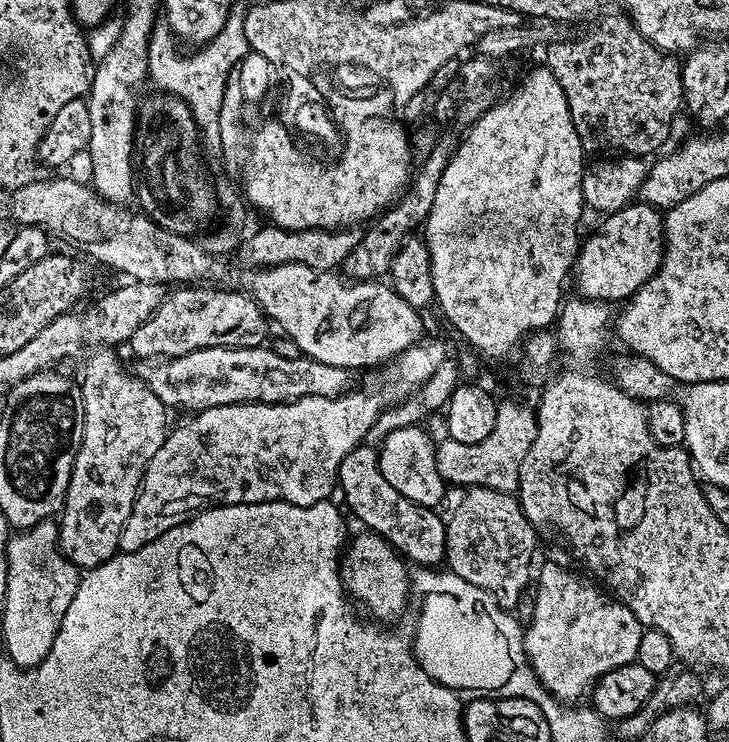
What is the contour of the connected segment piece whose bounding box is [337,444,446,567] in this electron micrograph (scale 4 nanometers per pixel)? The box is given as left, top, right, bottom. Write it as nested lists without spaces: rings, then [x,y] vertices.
[[[370,444],[360,445],[352,450],[342,460],[342,464],[339,467],[337,476],[339,491],[342,490],[344,492],[344,498],[349,508],[363,523],[361,525],[369,531],[375,532],[376,535],[383,536],[405,559],[408,559],[410,562],[412,560],[415,565],[421,567],[435,567],[439,565],[445,559],[446,554],[446,525],[443,517],[441,516],[440,518],[435,509],[419,506],[395,490],[382,476],[379,468],[378,453],[379,451],[374,446],[373,448],[370,447]]]

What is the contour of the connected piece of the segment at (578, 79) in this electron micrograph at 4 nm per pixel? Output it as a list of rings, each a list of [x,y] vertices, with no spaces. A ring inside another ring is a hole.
[[[627,15],[608,16],[601,22],[597,28],[589,30],[585,36],[576,36],[573,40],[560,40],[557,44],[549,43],[548,60],[546,67],[552,71],[554,78],[558,78],[558,86],[562,86],[562,94],[566,94],[566,106],[570,106],[570,118],[574,122],[574,130],[578,134],[578,138],[582,142],[582,146],[589,153],[594,154],[623,154],[625,156],[637,156],[648,158],[651,152],[659,153],[664,143],[668,140],[668,135],[672,132],[672,119],[676,116],[676,111],[681,111],[682,101],[684,99],[684,83],[680,77],[682,64],[675,55],[662,52],[647,40],[641,32],[638,31],[635,24],[628,19]]]

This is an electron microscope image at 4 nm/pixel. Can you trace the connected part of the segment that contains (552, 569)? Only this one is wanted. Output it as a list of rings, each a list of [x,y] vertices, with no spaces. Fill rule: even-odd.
[[[548,562],[539,574],[537,571],[536,582],[537,578],[532,615],[528,620],[530,624],[528,626],[527,623],[523,631],[525,652],[544,688],[561,702],[574,702],[572,700],[581,696],[584,687],[586,690],[604,674],[635,661],[644,627],[625,604],[600,589],[589,577],[582,578],[570,570],[559,568],[554,562]]]

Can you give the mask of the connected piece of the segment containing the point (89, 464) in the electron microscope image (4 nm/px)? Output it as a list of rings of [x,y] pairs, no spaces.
[[[100,346],[93,352],[96,353],[89,358],[84,368],[84,380],[79,381],[84,407],[82,442],[64,495],[64,507],[58,516],[60,552],[75,568],[81,570],[97,568],[116,555],[122,526],[126,526],[126,518],[130,518],[130,510],[144,481],[146,466],[150,458],[158,454],[158,446],[162,446],[170,431],[169,409],[132,370],[127,367],[124,369],[123,362],[112,353],[115,351],[111,347]]]

